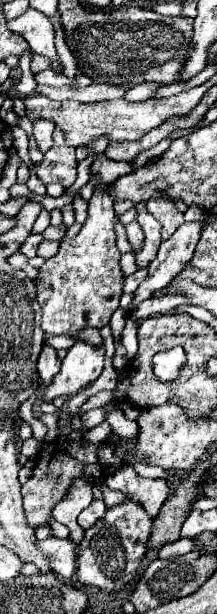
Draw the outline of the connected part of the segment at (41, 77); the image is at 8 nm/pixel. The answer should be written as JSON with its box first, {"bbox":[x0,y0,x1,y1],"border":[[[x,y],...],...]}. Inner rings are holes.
{"bbox":[34,69,72,87],"border":[[[46,69],[36,73],[34,78],[38,84],[47,84],[53,87],[61,87],[72,84],[72,81],[63,73],[56,73],[52,69]]]}

